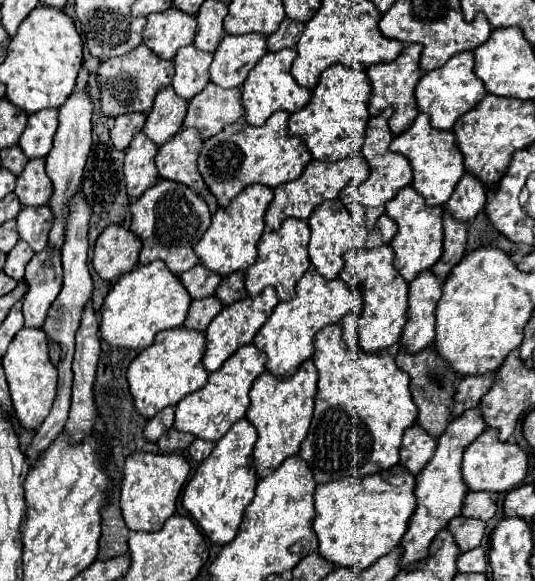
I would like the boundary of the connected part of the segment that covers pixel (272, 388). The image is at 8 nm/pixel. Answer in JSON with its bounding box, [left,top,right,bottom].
[246,359,318,479]

